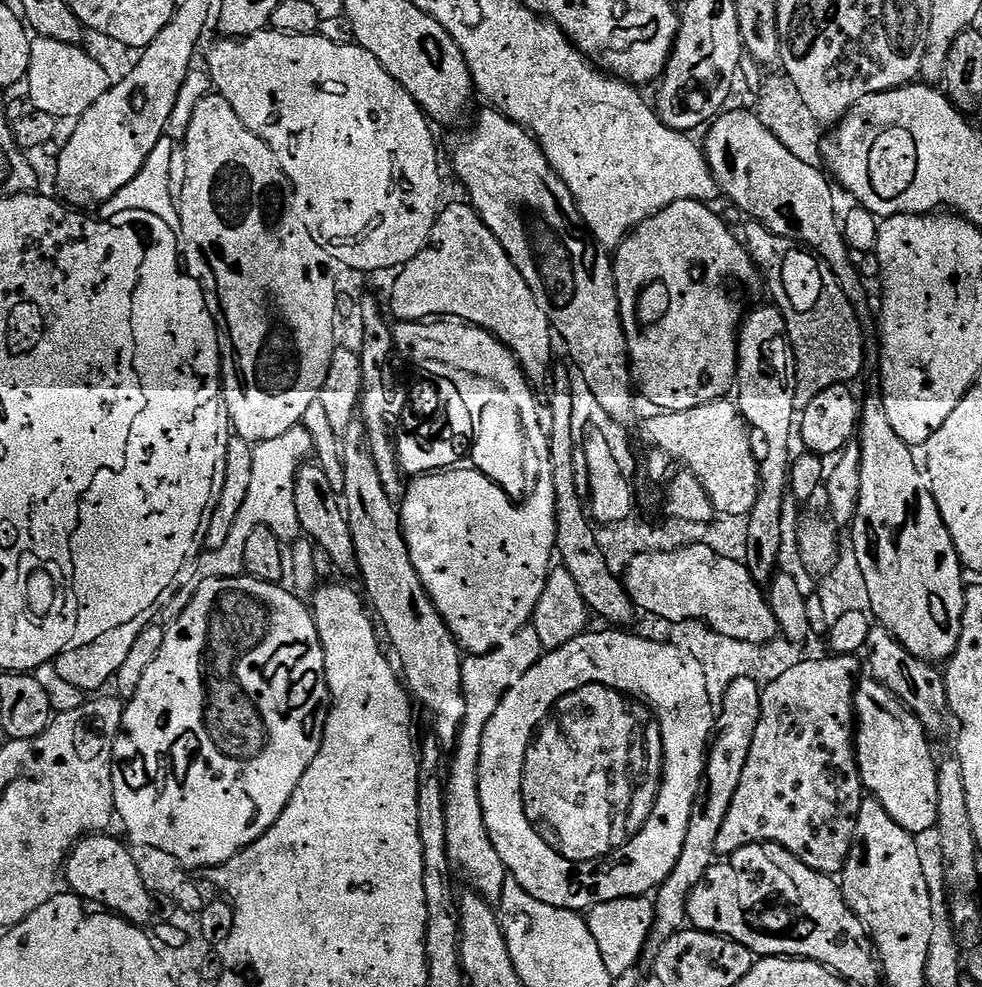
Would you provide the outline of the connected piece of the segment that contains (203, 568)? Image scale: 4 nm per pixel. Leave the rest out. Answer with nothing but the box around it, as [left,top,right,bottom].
[199,426,313,580]

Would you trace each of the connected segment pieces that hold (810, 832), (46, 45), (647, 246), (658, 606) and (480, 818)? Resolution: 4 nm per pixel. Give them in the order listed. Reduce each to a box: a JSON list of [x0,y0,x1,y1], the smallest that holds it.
[[716,654,866,874],[27,35,105,118],[614,200,762,412],[622,544,778,645],[445,626,542,904]]

